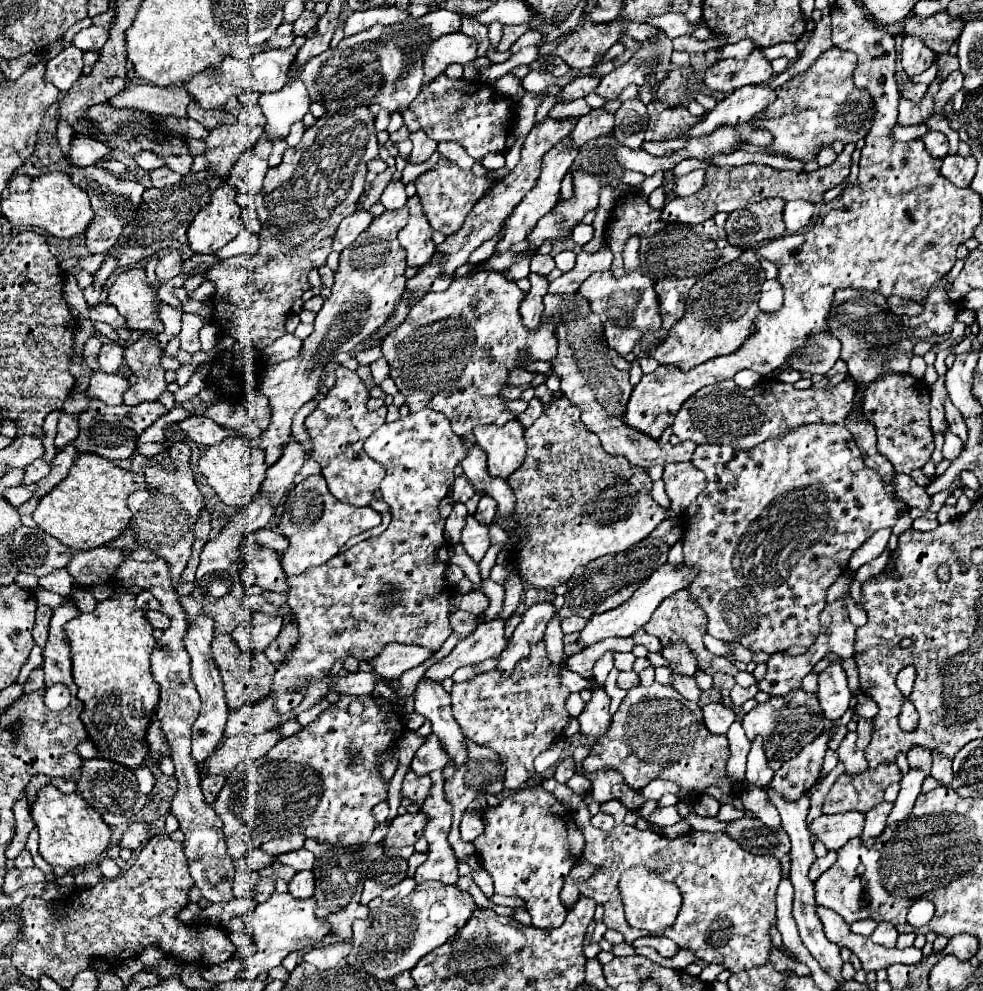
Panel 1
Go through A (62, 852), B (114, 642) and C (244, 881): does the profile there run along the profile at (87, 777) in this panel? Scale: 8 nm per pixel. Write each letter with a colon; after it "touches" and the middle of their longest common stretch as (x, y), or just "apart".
A: touches (94, 808)
B: touches (117, 763)
C: apart

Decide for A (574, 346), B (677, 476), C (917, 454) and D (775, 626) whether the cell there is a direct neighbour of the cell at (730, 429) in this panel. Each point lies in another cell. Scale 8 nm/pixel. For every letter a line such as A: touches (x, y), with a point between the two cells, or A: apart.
A: touches (689, 440)
B: apart
C: touches (854, 396)
D: touches (771, 438)

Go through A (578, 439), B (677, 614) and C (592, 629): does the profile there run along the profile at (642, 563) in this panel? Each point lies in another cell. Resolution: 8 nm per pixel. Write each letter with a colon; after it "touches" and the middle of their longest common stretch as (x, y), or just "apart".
A: touches (606, 555)
B: apart
C: touches (654, 571)

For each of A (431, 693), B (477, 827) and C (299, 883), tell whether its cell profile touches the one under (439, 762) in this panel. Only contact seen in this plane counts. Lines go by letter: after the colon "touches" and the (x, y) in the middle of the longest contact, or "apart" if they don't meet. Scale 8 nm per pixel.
A: touches (443, 745)
B: apart
C: apart

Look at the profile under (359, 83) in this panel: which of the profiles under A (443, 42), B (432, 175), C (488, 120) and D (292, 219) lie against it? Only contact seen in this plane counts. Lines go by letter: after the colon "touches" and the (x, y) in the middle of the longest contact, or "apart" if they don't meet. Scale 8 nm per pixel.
A: touches (426, 51)
B: apart
C: touches (411, 102)
D: touches (348, 106)

